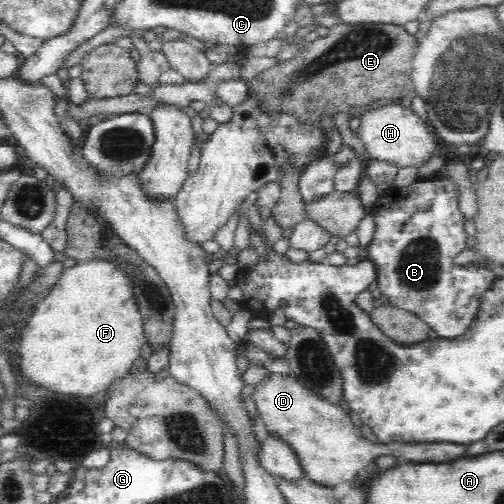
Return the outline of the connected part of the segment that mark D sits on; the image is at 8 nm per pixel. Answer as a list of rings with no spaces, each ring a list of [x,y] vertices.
[[[272,374],[268,380],[262,381],[256,385],[256,392],[253,396],[248,392],[247,399],[254,399],[258,416],[264,420],[267,430],[282,440],[285,440],[294,452],[300,458],[300,465],[304,469],[305,477],[312,480],[314,483],[333,487],[344,482],[354,481],[356,476],[370,464],[374,463],[379,456],[396,456],[399,464],[403,463],[440,463],[446,460],[454,460],[458,456],[462,456],[464,446],[456,446],[456,444],[414,444],[393,442],[388,444],[369,441],[362,436],[361,429],[356,427],[351,416],[346,415],[345,411],[335,404],[327,402],[312,390],[305,388],[299,380],[294,376],[279,376]]]

